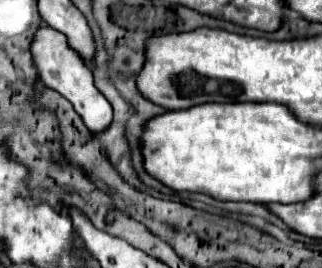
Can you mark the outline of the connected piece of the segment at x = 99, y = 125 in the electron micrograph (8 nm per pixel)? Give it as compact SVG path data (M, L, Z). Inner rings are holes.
M42 26L38 30L38 36L34 36L32 54L34 54L34 60L36 60L36 66L40 70L40 78L42 78L44 86L62 94L74 106L74 110L80 114L80 118L84 120L86 128L92 134L98 134L98 132L104 132L110 128L110 124L112 124L110 102L94 86L92 72L86 68L86 64L82 64L80 56L66 44L66 38L58 30L54 30L50 26Z

